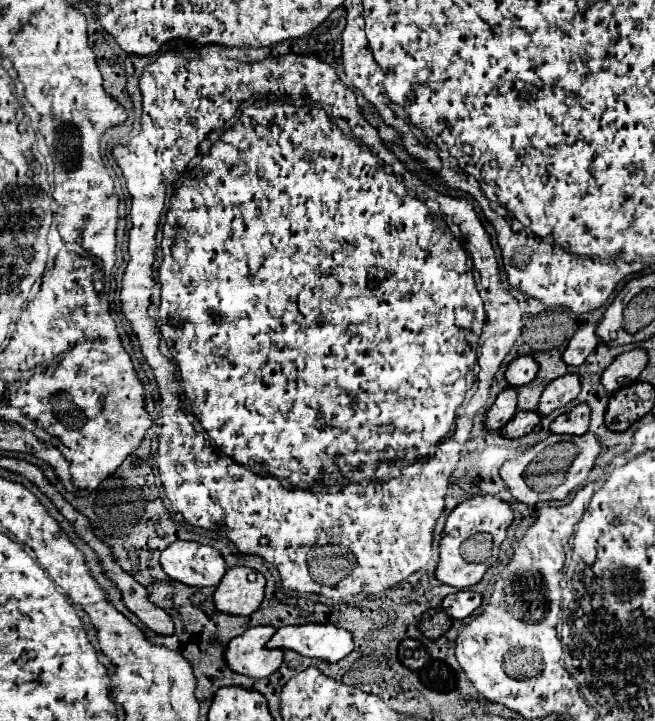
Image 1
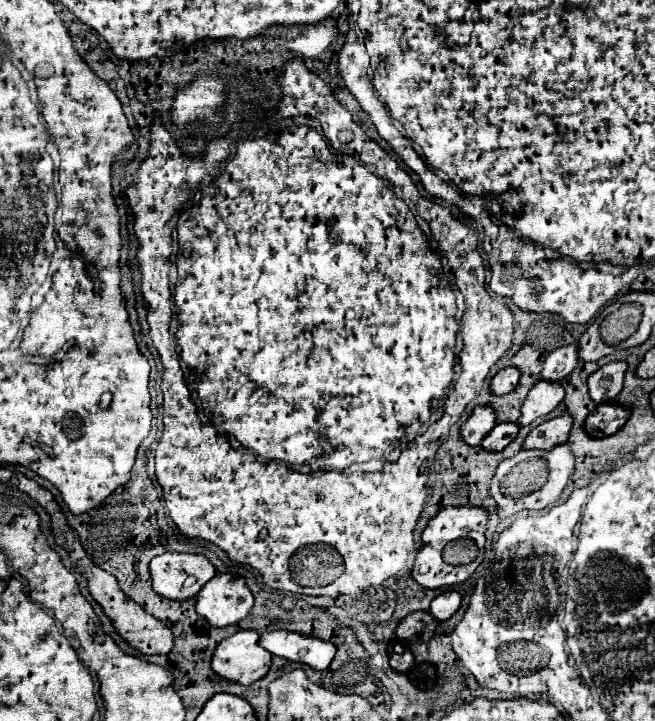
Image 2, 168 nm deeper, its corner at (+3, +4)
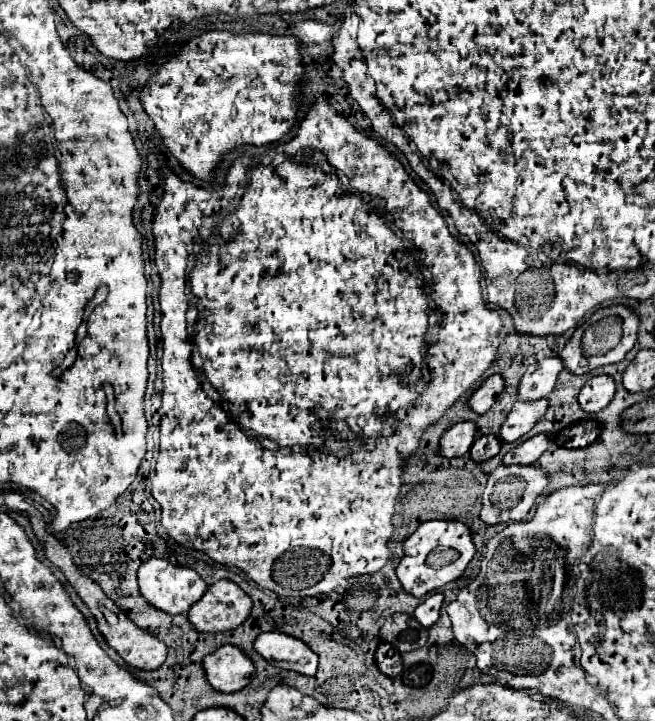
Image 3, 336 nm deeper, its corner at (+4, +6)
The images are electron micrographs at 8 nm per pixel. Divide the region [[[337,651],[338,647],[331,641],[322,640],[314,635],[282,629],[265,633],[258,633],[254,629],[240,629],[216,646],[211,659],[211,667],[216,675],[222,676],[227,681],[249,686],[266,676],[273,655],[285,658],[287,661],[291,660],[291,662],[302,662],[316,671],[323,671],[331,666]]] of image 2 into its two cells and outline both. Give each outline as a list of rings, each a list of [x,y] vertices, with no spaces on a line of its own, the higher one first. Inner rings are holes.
[[[240,629],[222,640],[211,659],[216,675],[243,686],[264,678],[269,672],[273,654],[260,647],[260,635],[254,629]]]
[[[282,629],[261,633],[259,644],[273,655],[291,662],[302,662],[316,671],[331,666],[338,651],[331,641]]]

